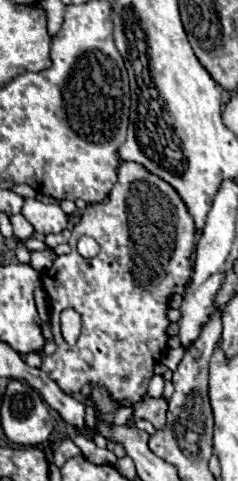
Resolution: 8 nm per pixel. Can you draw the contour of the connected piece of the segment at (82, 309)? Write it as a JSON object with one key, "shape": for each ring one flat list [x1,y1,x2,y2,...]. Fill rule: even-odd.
{"shape":[[122,162,118,168,118,182,114,184,108,202,90,204,80,218,80,224,72,228,70,248,72,252,66,256,58,256,50,270,42,272,42,284,50,298,50,320,52,332,56,340,56,352,46,356,42,362,42,370,70,396,78,394,86,382,102,384,108,388,112,398,122,400,124,404,134,404,132,420,144,418,154,424,154,428,162,428,166,422,166,400,164,398,148,398,142,400,148,380,154,376,154,364,166,352,166,328,168,320,168,300,174,294,178,284,190,280,190,252,194,248,196,230,194,220,188,214,184,202,174,192,174,188,162,182,158,176,146,172,136,162],[80,236,92,236,100,244,100,254,92,260,86,260,78,254,76,242],[64,308,74,308,82,316,82,334,74,346,62,338,60,332,60,312]]}

